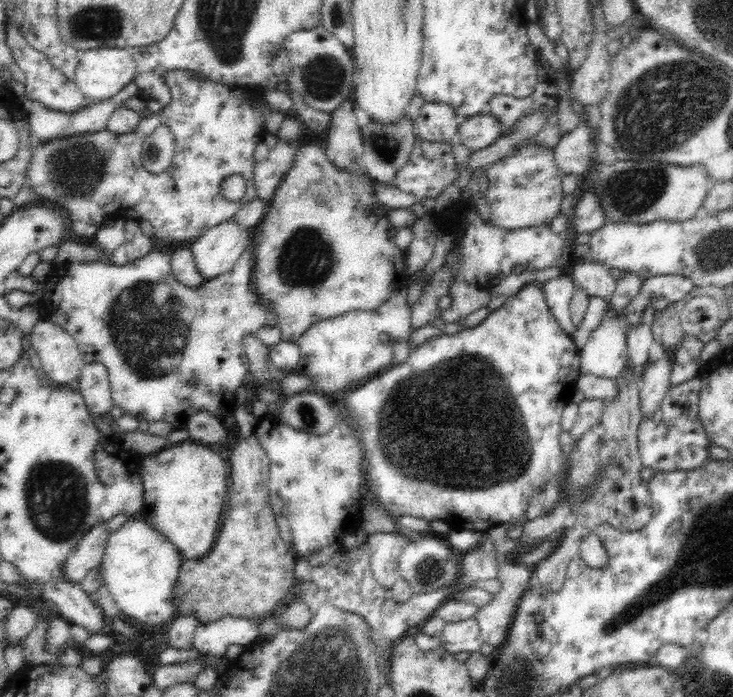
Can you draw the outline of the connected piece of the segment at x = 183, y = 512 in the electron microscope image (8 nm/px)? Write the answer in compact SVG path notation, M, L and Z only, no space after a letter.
M180 441L142 457L139 477L143 484L143 509L140 517L174 544L182 560L202 558L202 554L212 548L222 520L220 514L223 514L228 504L229 471L228 462L220 454L210 449L210 446L194 441Z

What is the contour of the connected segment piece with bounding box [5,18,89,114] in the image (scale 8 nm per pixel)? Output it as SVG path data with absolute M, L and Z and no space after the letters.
M8 18L5 22L5 33L7 38L8 47L10 47L14 62L21 68L23 74L25 74L25 90L24 94L31 98L32 100L37 100L50 110L55 110L56 112L67 112L72 114L72 112L78 112L80 108L84 108L89 102L78 90L75 85L75 81L68 79L59 70L56 70L54 66L50 64L45 54L38 52L34 48L30 47L26 41L24 41L22 34L18 30L16 25L10 23Z

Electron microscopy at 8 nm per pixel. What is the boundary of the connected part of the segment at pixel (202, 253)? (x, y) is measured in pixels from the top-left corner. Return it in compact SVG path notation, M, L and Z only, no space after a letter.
M234 219L206 230L190 244L200 275L212 280L230 271L252 244L253 233Z

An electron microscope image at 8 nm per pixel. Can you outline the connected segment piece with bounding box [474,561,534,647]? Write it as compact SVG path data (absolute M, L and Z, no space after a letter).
M500 561L497 577L501 590L492 596L490 604L479 607L474 614L484 642L498 647L507 640L518 603L534 583L532 576L531 567L514 561Z

